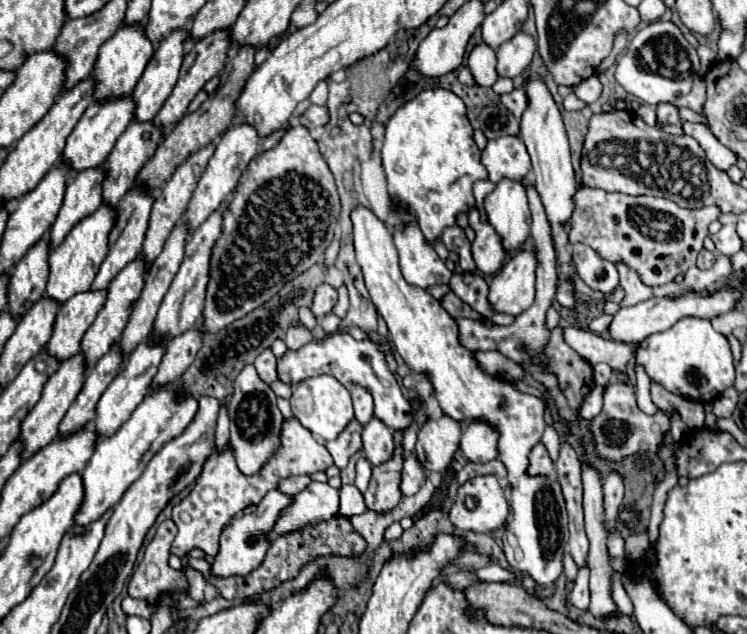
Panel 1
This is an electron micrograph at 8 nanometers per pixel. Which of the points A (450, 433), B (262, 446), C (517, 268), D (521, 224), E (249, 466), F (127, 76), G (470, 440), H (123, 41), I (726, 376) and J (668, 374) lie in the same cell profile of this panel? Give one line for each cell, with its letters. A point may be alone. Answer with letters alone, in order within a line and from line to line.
A
B E
C
D
F H
G
I J

